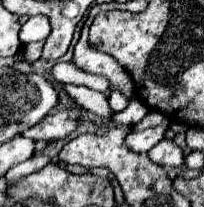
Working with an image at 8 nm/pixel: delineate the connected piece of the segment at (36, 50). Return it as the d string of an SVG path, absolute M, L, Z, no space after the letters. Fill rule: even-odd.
M31 42L25 46L25 60L27 62L35 62L37 58L40 58L43 50L43 42Z

